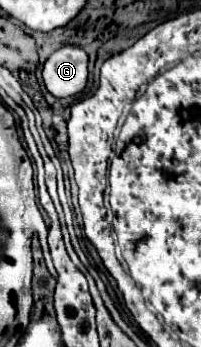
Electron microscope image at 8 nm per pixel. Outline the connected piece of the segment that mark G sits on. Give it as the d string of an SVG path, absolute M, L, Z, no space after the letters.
M61 47L43 65L43 81L53 97L73 97L87 85L87 53L81 47Z

